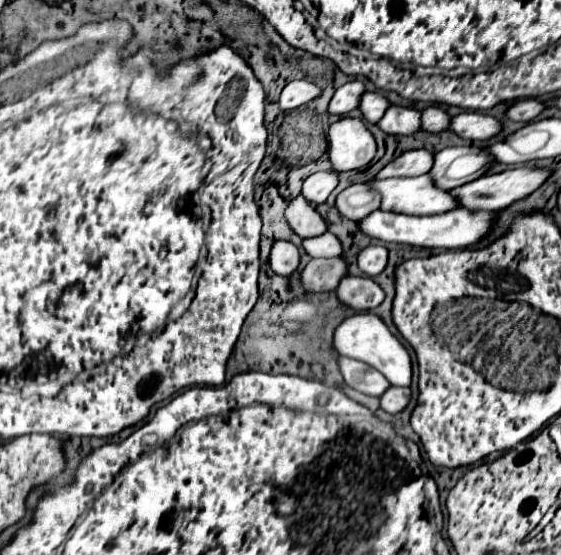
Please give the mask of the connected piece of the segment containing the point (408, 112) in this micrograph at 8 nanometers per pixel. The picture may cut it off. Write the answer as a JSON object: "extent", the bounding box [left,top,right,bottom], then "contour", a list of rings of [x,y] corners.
{"extent":[378,106,420,134],"contour":[[[390,106],[378,126],[386,134],[416,134],[420,130],[420,110]]]}

